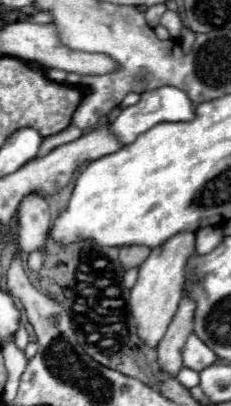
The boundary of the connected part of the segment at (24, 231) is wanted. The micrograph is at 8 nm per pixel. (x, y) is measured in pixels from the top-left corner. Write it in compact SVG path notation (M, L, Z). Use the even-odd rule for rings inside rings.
M31 193L19 205L19 239L25 253L47 251L51 215L43 195Z

